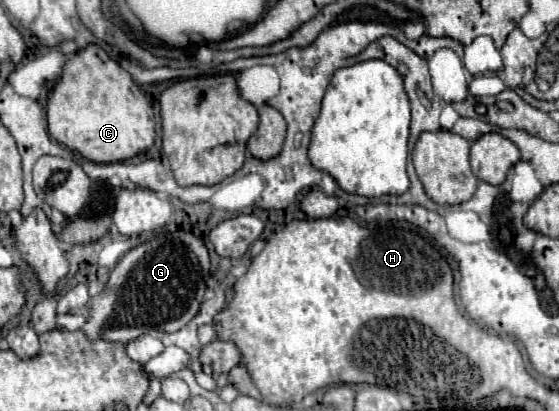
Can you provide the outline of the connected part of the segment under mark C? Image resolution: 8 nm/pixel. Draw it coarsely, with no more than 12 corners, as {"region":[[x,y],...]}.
{"region":[[97,44],[65,60],[49,134],[91,162],[155,140],[151,102]]}

